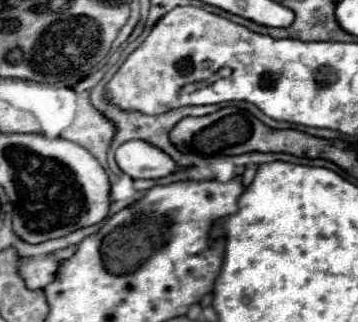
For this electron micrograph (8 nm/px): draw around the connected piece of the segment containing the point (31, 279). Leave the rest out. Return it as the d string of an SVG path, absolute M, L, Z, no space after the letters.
M50 255L22 259L22 265L18 267L18 275L24 279L28 289L36 291L36 289L44 289L54 279L58 265L60 263L54 261Z

